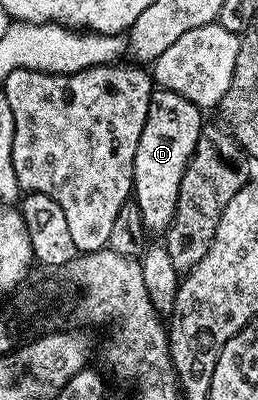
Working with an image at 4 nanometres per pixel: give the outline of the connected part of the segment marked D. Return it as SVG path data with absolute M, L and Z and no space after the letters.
M155 88L148 103L148 119L144 119L144 131L140 131L140 143L136 143L136 159L134 160L133 200L138 202L142 222L147 234L165 234L172 223L176 211L176 195L180 195L180 179L184 179L184 171L188 167L188 159L192 159L192 151L200 139L200 131L204 124L203 110L198 109L184 95L176 95L176 91Z

